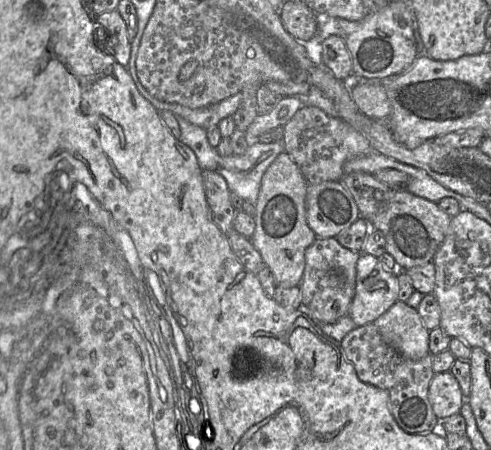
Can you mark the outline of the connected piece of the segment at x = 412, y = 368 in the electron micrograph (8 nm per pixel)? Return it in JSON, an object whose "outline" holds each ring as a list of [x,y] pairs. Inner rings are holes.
{"outline":[[[373,323],[350,331],[340,345],[362,382],[387,391],[389,410],[404,432],[421,434],[439,430],[440,421],[434,414],[428,398],[429,387],[435,375],[431,353],[419,360],[404,357],[384,341]]]}

